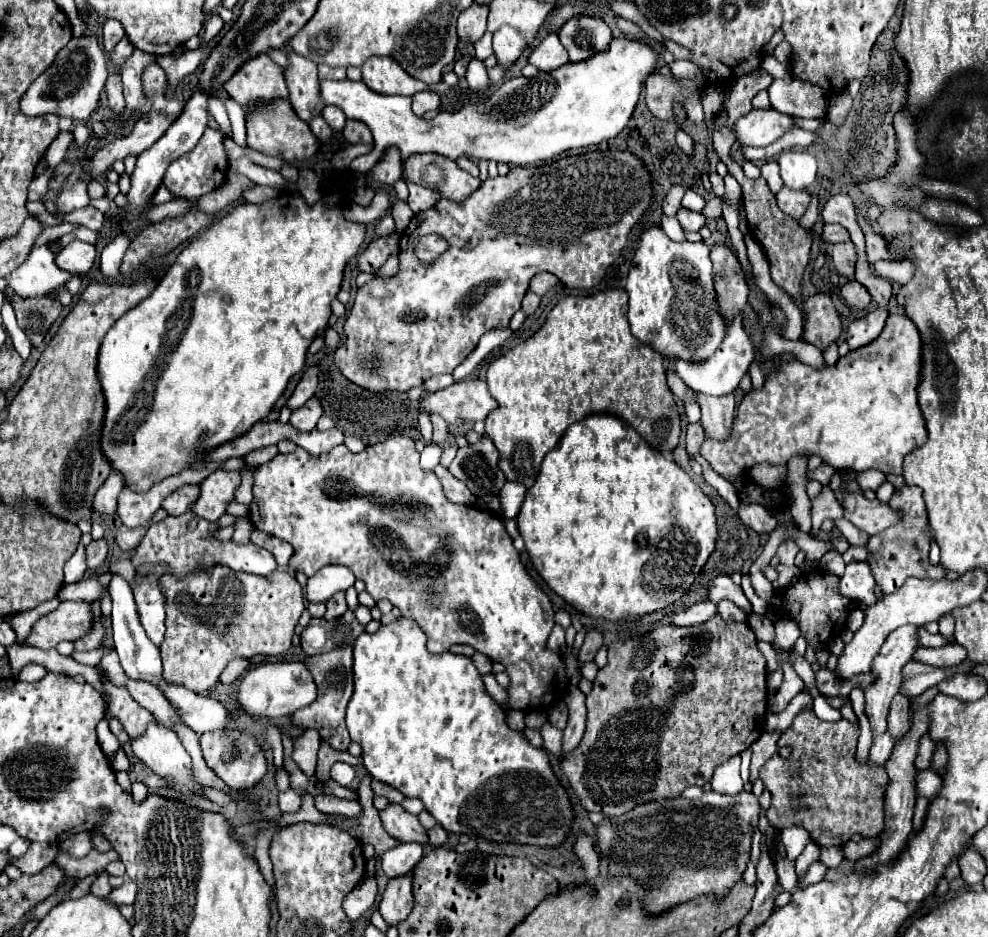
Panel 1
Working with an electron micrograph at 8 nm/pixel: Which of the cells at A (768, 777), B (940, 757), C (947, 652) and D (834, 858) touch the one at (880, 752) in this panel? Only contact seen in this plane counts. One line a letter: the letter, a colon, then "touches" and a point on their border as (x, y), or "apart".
A: touches (874, 765)
B: apart
C: apart
D: apart

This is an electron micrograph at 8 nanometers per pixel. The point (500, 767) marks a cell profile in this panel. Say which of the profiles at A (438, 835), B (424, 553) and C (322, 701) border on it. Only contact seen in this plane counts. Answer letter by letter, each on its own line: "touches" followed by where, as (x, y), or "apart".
A: touches (443, 828)
B: touches (425, 635)
C: touches (351, 695)

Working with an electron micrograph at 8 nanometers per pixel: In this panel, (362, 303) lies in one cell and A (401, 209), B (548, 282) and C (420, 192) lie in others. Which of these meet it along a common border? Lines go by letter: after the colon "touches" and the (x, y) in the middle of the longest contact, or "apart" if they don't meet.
A: touches (407, 225)
B: touches (540, 273)
C: touches (427, 208)

